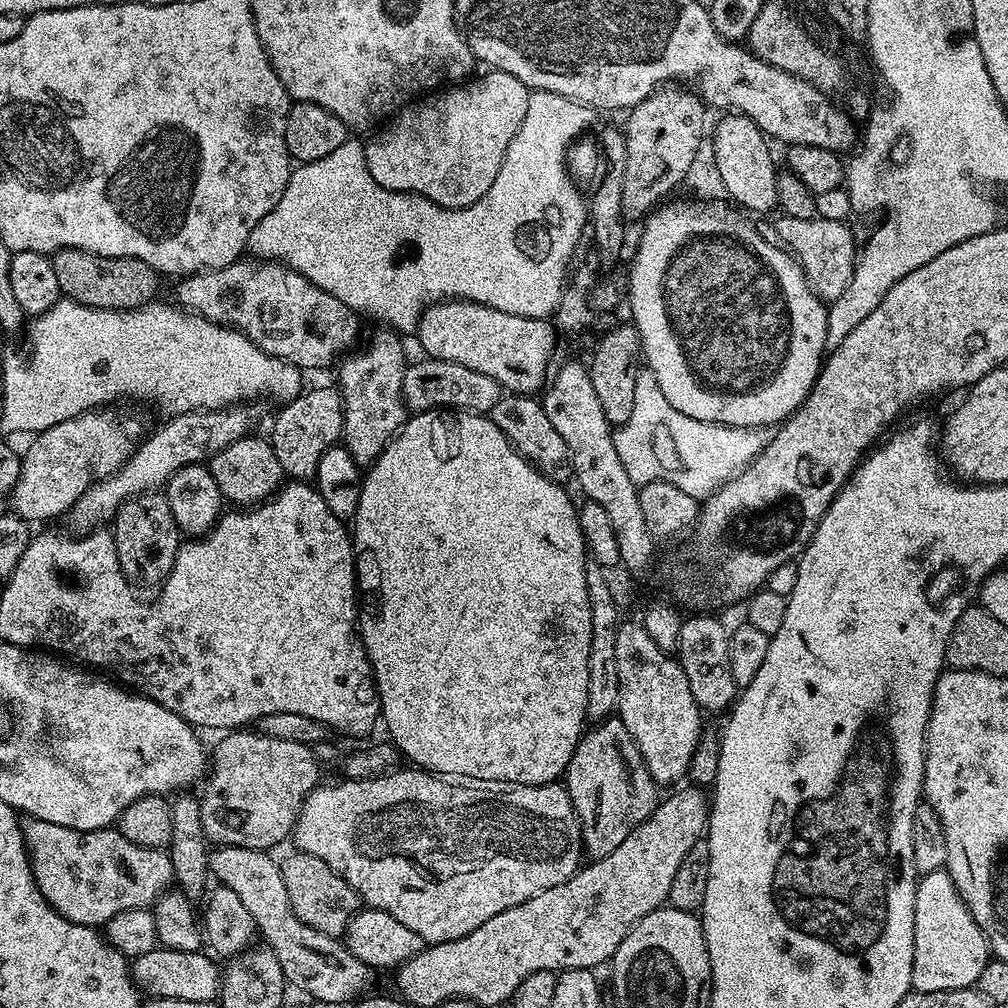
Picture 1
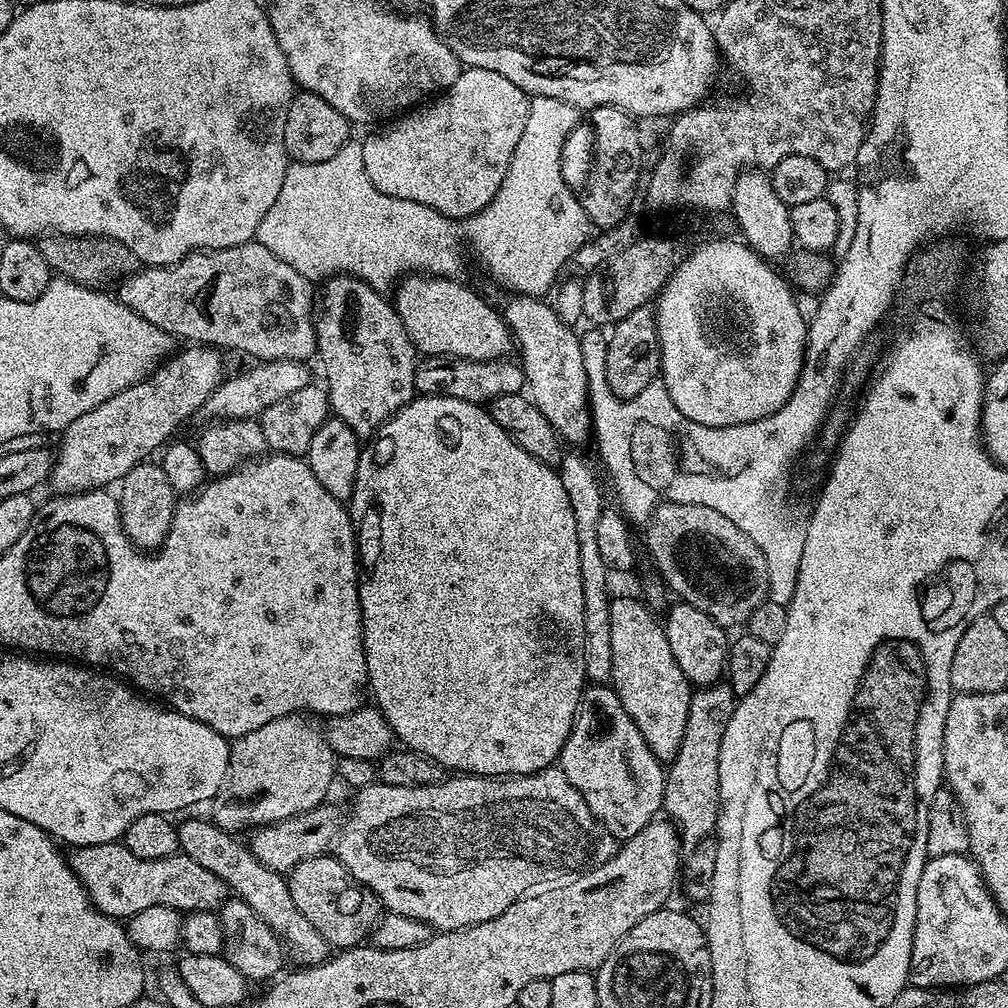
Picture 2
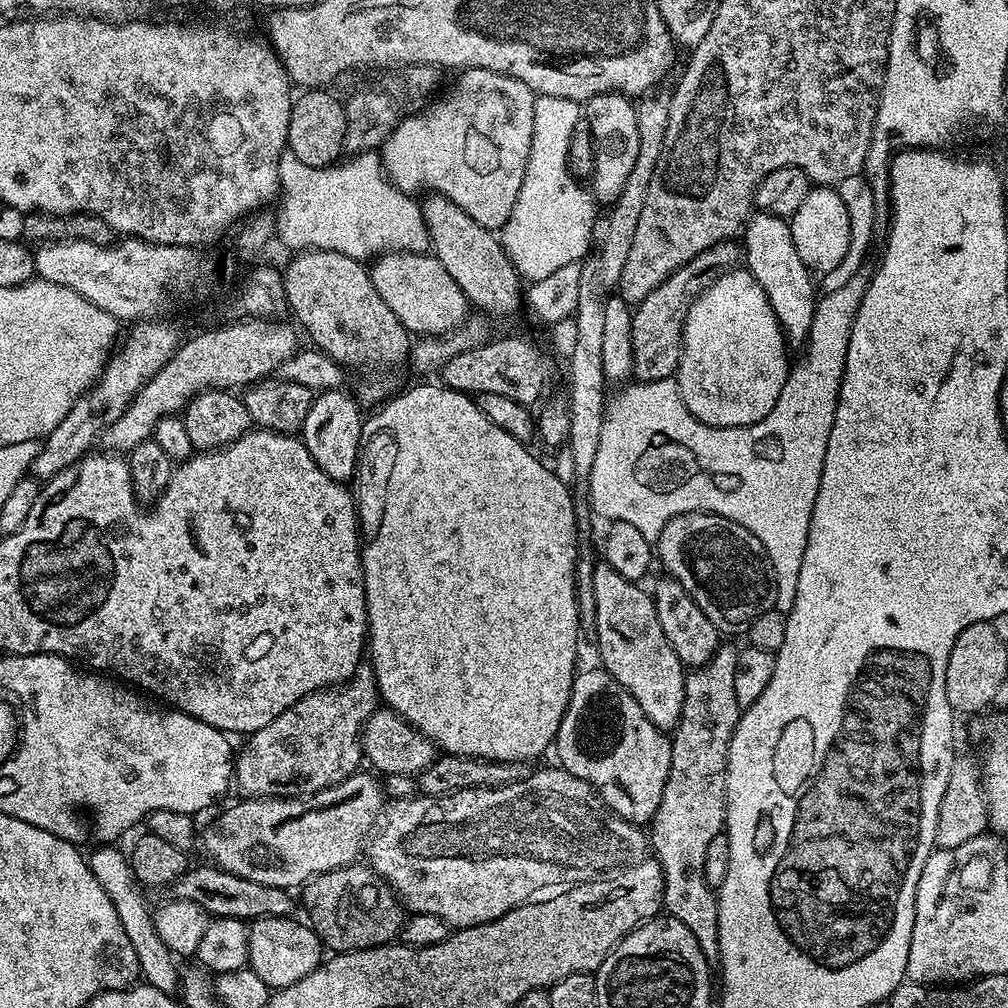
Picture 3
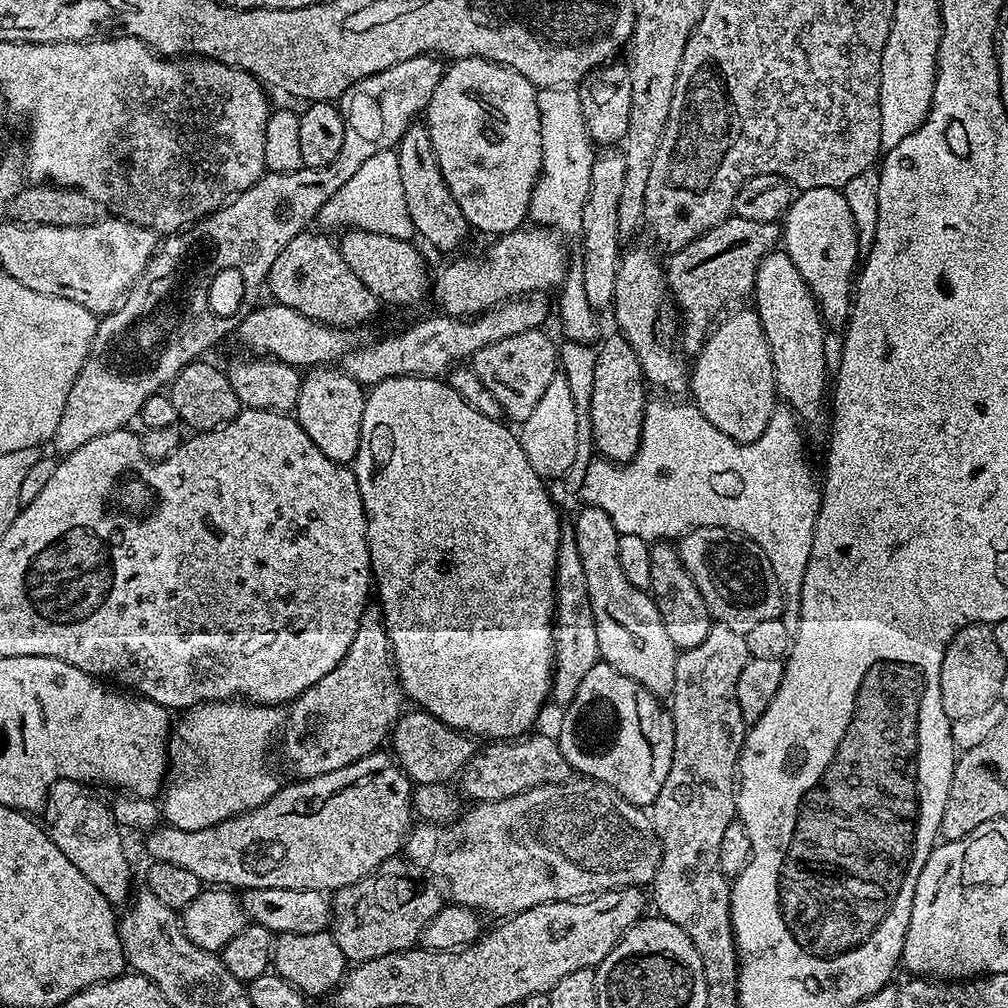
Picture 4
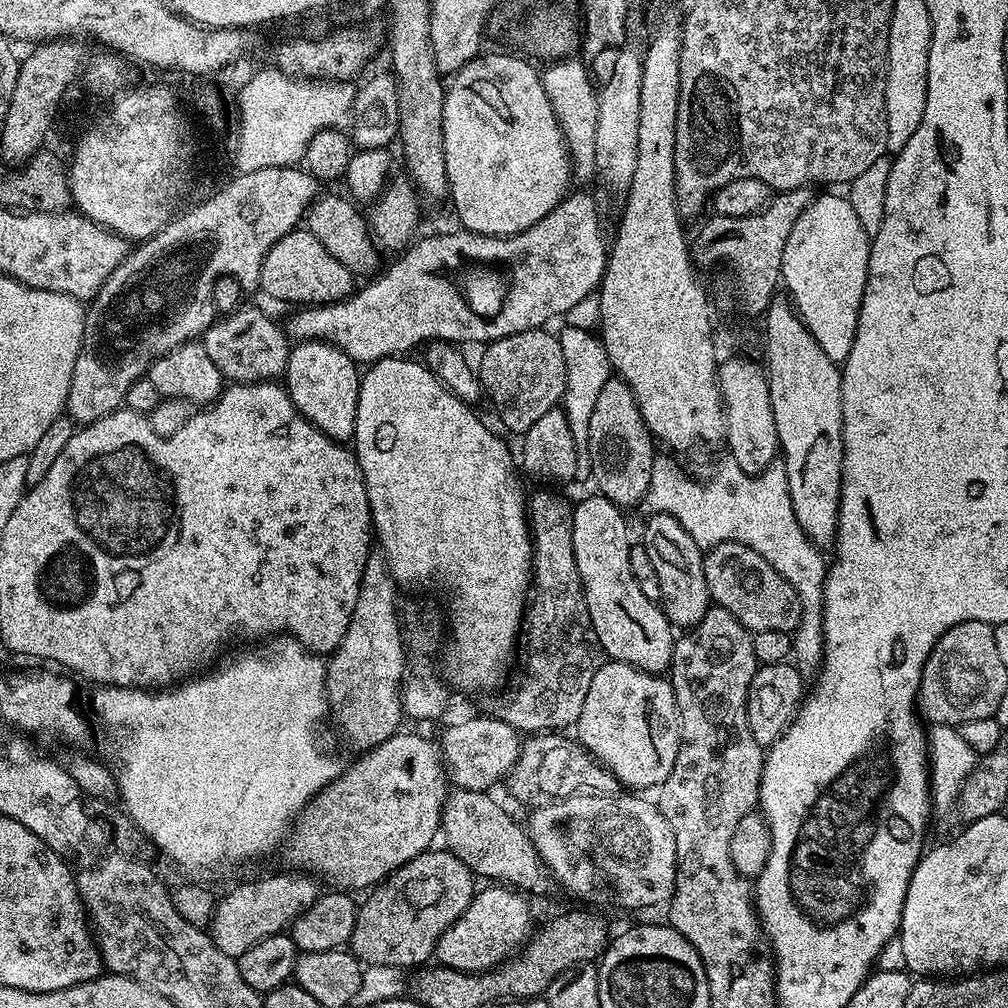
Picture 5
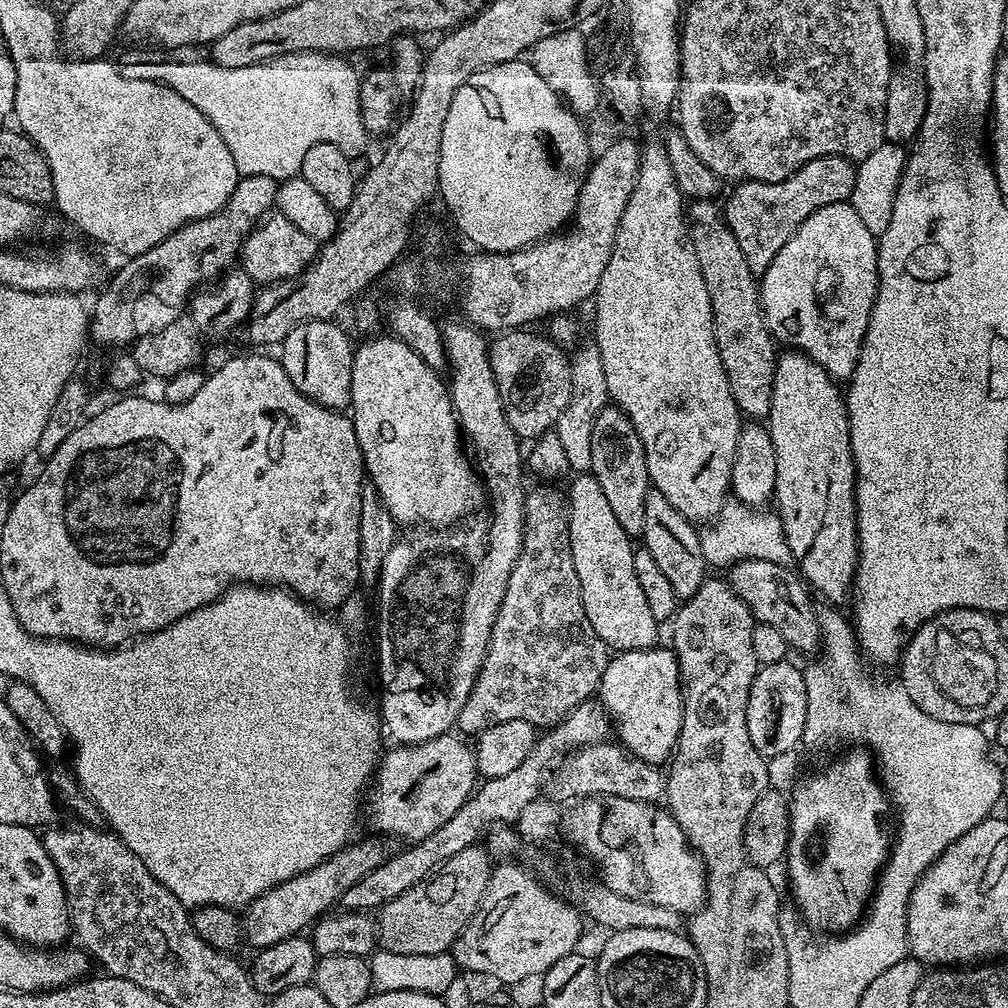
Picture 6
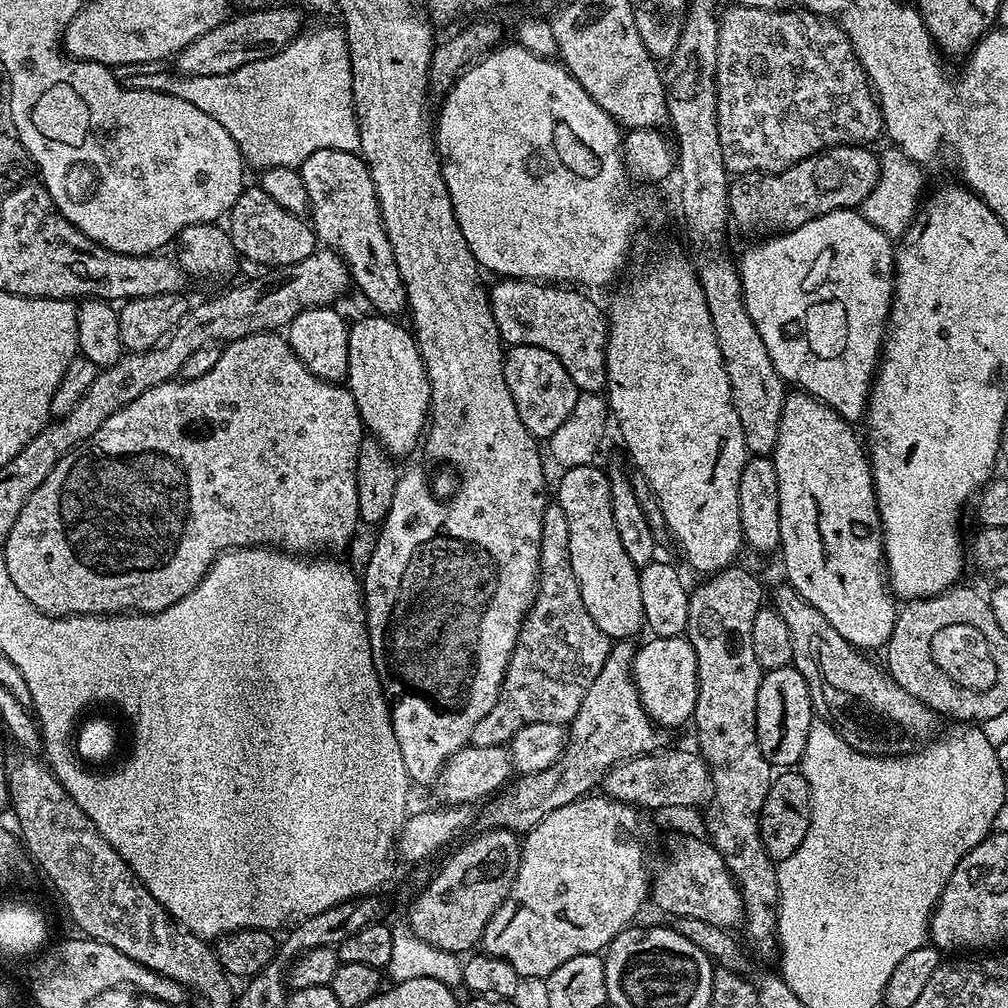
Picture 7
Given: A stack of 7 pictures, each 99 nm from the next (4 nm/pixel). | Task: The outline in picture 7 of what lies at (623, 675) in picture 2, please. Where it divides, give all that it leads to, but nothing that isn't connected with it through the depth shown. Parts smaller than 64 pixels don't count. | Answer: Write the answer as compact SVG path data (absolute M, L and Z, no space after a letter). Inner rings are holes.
M590 463L567 469L560 480L560 489L557 490L554 500L562 506L566 522L570 526L570 566L574 566L574 578L578 578L582 602L590 618L594 618L594 626L598 626L602 634L606 634L613 642L624 642L632 638L639 628L645 627L640 574L634 562L630 562L626 550L622 550L622 541L618 539L618 526L614 526L614 510L610 502L612 481L603 467L596 467L595 463Z

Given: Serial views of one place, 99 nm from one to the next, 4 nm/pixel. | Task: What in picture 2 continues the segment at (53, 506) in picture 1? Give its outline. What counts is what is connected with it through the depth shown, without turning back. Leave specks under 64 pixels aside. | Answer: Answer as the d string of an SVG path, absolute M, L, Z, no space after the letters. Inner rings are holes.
M211 346L185 348L185 352L169 355L148 379L106 398L68 424L59 437L60 449L54 452L53 493L91 492L115 485L134 466L145 463L151 452L159 453L179 433L176 431L199 413L202 402L225 379L223 355Z

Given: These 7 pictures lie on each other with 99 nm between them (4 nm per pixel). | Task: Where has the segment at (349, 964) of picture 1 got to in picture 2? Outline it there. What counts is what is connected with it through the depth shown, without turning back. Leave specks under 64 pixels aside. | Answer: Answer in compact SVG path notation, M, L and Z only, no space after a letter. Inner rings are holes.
M211 819L179 821L176 836L180 839L180 852L192 856L198 866L206 866L210 874L218 874L228 887L233 897L239 898L270 926L270 930L286 945L287 951L300 966L313 966L323 963L330 956L330 945L306 918L302 918L302 910L294 906L294 898L290 898L290 886L281 873L270 870L270 866L262 866L258 858L254 858L251 847L238 841L233 833L219 828Z

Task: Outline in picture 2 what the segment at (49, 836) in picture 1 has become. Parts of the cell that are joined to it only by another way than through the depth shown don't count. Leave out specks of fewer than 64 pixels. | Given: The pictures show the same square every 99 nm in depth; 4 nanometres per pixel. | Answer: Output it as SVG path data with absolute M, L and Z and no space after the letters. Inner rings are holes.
M122 842L111 844L95 844L85 848L72 848L70 863L74 874L82 882L88 892L88 899L102 914L127 918L146 910L150 906L170 906L176 908L181 914L189 912L216 912L229 899L228 887L218 878L218 874L210 874L206 866L198 866L192 856L177 854L166 858L138 858L138 854L130 854L130 850Z

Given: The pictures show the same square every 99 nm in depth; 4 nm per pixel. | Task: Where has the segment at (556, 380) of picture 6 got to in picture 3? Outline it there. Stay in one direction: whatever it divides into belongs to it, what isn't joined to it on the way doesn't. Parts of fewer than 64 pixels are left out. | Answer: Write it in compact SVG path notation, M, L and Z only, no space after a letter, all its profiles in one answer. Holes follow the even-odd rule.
M508 336L505 340L492 338L477 348L466 350L465 353L454 356L439 370L438 376L444 387L453 388L455 392L503 394L506 398L514 398L514 402L522 402L532 406L544 392L544 356L528 340L519 340L516 336Z

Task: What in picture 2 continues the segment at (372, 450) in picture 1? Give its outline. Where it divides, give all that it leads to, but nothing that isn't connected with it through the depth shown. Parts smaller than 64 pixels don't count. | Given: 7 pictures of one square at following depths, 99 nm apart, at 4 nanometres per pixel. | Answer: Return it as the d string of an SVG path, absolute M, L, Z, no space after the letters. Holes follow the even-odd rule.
M330 276L323 281L324 293L318 296L318 315L316 316L316 351L318 353L318 361L324 367L324 380L328 390L328 406L331 415L337 420L346 422L346 426L350 426L350 430L354 430L354 434L361 438L375 437L376 431L387 422L390 417L395 416L396 411L405 408L408 403L417 395L416 391L416 369L418 367L418 353L414 342L410 342L410 334L406 334L406 326L402 326L402 318L398 318L396 313L396 305L391 299L388 300L383 295L383 291L372 288L365 280L360 280L356 276Z

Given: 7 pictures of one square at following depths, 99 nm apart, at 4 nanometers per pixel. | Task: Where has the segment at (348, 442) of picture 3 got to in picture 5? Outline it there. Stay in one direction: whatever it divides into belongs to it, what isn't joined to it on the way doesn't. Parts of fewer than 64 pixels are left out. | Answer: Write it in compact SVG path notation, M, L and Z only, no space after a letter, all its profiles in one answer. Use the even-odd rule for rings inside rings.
M301 340L291 345L282 377L294 406L332 440L348 442L356 435L361 369L355 360L325 340Z

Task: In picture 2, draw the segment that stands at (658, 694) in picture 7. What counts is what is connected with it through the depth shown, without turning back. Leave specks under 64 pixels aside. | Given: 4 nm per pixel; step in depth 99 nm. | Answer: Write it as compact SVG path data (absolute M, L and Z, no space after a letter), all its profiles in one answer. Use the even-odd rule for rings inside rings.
M611 686L585 687L576 720L560 751L558 767L617 841L634 838L638 830L657 819L664 807L665 765L646 746L646 738L642 738Z

